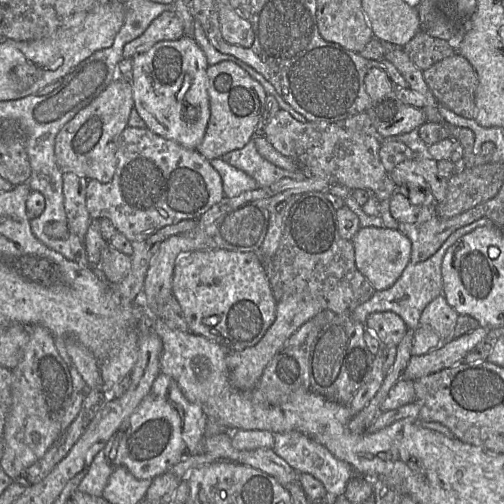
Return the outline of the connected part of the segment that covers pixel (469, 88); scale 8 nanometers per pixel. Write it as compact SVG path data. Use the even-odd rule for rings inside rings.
M455 53L424 70L423 77L440 105L466 119L474 117L477 75L466 58Z

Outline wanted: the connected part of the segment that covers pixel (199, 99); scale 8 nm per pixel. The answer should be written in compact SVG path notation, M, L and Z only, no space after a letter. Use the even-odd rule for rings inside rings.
M192 37L160 41L132 58L134 107L154 134L196 150L202 142L210 118L207 92L207 60Z

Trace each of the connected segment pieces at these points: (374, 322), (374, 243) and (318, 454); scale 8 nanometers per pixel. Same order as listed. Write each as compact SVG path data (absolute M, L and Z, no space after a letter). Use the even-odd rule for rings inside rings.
M391 311L370 314L365 322L365 326L384 345L397 346L408 331L408 327L403 319Z
M360 228L351 241L355 248L356 267L376 291L386 290L393 286L405 267L411 262L411 241L397 229Z
M299 431L277 432L274 435L273 451L299 473L308 473L322 482L329 498L343 495L347 483L354 475L350 464L336 458L325 446Z

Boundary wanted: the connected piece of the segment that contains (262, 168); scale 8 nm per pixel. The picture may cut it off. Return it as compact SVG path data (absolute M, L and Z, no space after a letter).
M254 137L240 149L224 154L221 159L252 177L259 188L269 188L281 179L304 181L307 177L299 170L291 172L264 159L257 151Z

